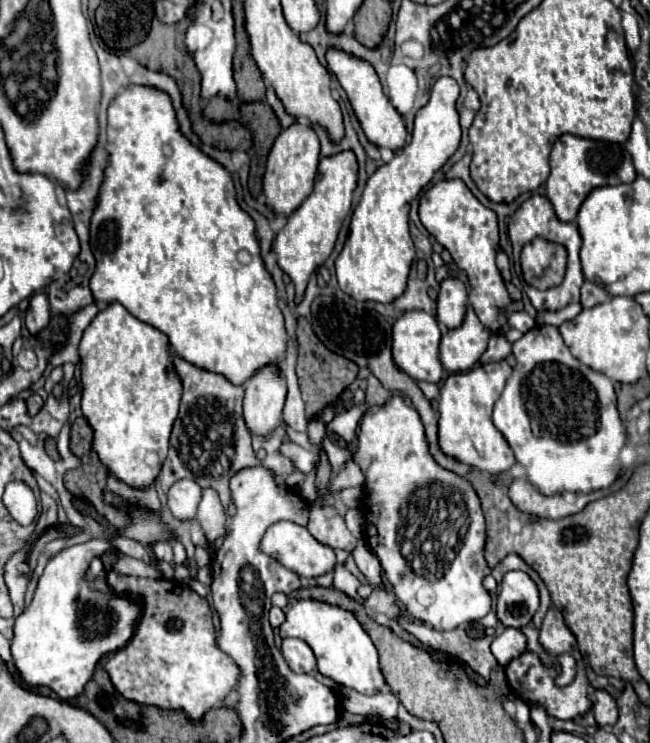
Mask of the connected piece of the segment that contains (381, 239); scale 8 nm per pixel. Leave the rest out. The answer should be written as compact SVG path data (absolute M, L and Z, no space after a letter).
M440 77L430 93L430 101L416 113L410 143L394 155L390 163L378 167L366 181L360 205L354 209L350 233L336 259L336 277L344 293L358 301L390 303L404 293L408 271L414 259L414 245L408 229L410 201L422 191L434 173L454 155L460 143L460 123L456 113L458 83Z

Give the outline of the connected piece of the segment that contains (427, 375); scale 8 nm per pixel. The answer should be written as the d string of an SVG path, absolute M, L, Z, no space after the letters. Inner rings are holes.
M406 311L392 327L392 353L394 361L402 371L406 371L416 381L438 383L442 379L444 367L438 357L440 347L440 327L438 321L426 311Z

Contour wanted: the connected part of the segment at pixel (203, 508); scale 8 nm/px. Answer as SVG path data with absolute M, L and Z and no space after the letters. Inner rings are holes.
M214 487L202 489L202 501L198 505L196 519L200 521L208 541L216 541L220 535L226 533L226 529L224 529L226 511L224 511L220 497L218 497L218 491Z

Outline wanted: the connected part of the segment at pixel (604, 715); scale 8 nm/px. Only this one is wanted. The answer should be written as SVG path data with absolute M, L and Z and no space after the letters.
M590 689L588 697L592 701L592 711L594 711L598 725L600 727L614 725L616 719L618 719L618 705L612 699L612 695L606 693L604 689Z

